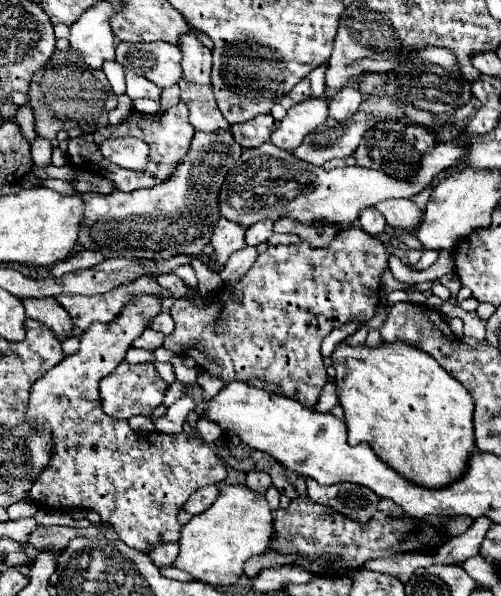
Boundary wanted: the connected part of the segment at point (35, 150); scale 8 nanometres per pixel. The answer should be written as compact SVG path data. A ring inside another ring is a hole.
M36 138L32 142L32 160L34 160L34 168L46 168L52 162L52 146L48 140L44 138Z

